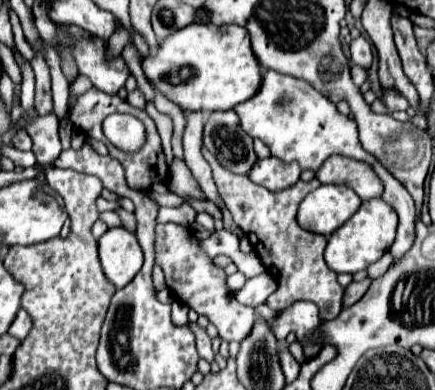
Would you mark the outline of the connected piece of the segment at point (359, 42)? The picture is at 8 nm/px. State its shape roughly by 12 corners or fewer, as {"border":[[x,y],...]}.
{"border":[[357,37],[351,45],[353,63],[367,69],[373,59],[371,43]]}

